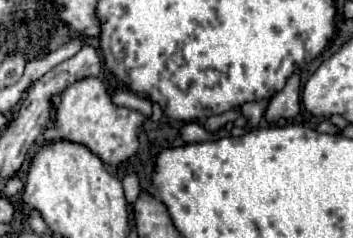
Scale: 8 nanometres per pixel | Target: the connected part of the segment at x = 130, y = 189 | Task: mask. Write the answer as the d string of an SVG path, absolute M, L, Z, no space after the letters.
M130 172L130 174L124 176L122 184L124 184L126 200L128 200L128 202L136 202L136 198L138 198L138 194L140 194L140 180L138 180L138 176L136 176L134 172Z

